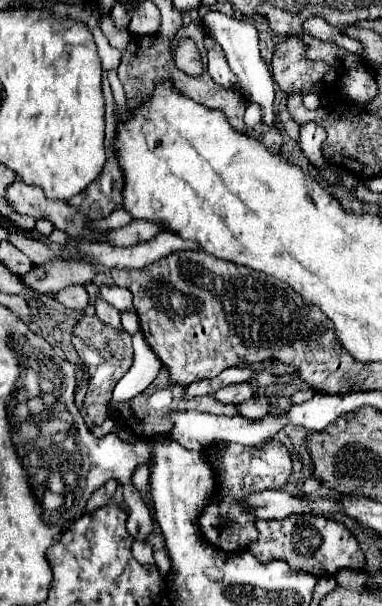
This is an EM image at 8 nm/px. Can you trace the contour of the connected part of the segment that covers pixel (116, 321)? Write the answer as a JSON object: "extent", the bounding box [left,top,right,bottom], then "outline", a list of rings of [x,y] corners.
{"extent":[95,301,123,329],"outline":[[[95,301],[95,315],[101,319],[103,325],[109,325],[113,329],[123,329],[121,325],[121,319],[119,319],[119,313],[115,311],[115,307],[111,307],[109,303],[105,301]]]}

